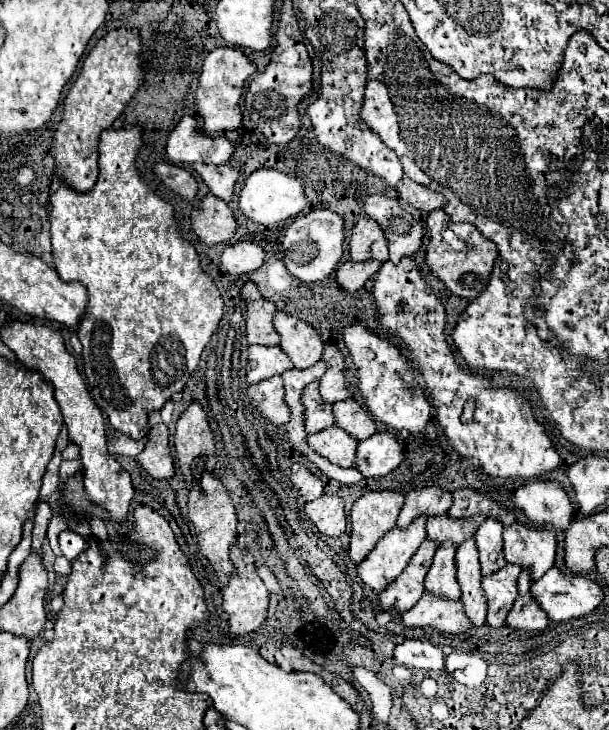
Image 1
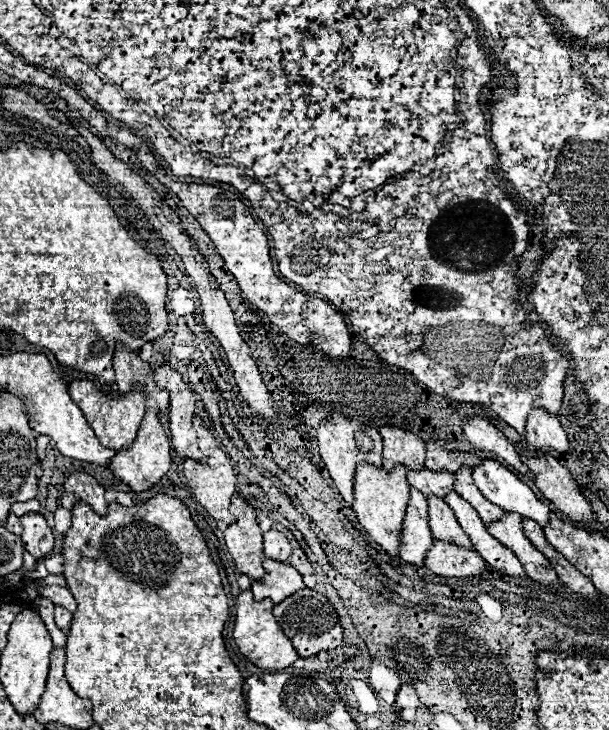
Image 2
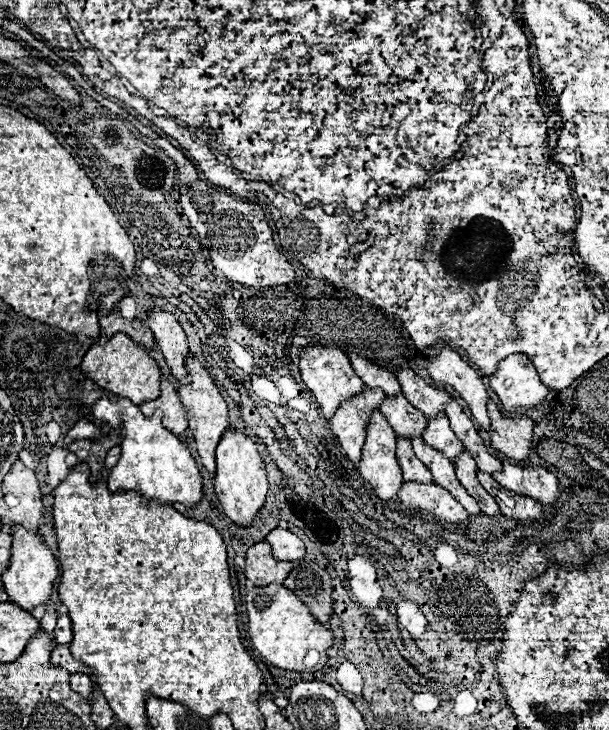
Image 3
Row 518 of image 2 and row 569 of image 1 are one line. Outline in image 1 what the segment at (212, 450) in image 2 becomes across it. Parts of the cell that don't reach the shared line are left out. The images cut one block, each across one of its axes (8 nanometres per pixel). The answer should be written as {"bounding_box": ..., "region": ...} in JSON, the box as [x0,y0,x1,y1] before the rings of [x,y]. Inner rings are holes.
{"bounding_box":[188,470,238,576],"region":[[[202,470],[200,480],[192,486],[190,498],[188,498],[188,514],[194,524],[196,536],[198,536],[200,552],[210,560],[210,564],[214,566],[218,574],[230,576],[234,572],[234,564],[230,560],[230,546],[236,542],[236,534],[238,534],[236,532],[236,512],[234,512],[234,504],[230,500],[226,486],[212,472]]]}

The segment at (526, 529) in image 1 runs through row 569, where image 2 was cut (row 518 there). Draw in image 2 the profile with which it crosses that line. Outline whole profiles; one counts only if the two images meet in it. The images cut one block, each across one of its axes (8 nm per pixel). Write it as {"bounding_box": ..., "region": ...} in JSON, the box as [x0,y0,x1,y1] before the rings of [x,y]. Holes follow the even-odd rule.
{"bounding_box":[472,460,550,526],"region":[[[484,460],[478,468],[474,468],[472,476],[484,498],[500,506],[504,512],[516,512],[522,518],[538,522],[540,526],[550,522],[548,506],[542,504],[522,480],[518,480],[496,460]]]}

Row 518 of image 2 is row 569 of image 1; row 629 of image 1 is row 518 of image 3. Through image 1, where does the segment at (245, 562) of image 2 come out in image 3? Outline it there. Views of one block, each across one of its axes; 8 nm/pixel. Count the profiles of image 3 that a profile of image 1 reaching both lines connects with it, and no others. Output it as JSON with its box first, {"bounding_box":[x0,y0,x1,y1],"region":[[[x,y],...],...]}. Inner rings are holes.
{"bounding_box":[214,430,268,526],"region":[[[236,430],[224,432],[224,436],[216,448],[216,478],[214,478],[214,482],[216,482],[214,484],[216,496],[218,496],[226,516],[240,526],[250,526],[266,502],[268,482],[266,482],[264,462],[256,450],[256,444],[248,436],[240,434]]]}

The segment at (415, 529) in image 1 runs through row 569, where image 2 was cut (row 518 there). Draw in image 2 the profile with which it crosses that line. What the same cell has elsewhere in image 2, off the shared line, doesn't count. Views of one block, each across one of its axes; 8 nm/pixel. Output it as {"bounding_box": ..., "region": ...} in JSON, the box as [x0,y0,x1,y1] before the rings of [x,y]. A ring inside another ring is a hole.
{"bounding_box":[352,464,410,556],"region":[[[360,464],[354,474],[354,504],[352,510],[356,518],[366,528],[366,532],[386,550],[388,556],[398,556],[402,522],[406,516],[406,506],[410,500],[410,484],[406,482],[406,468],[394,468],[394,472],[372,468],[370,464]]]}

